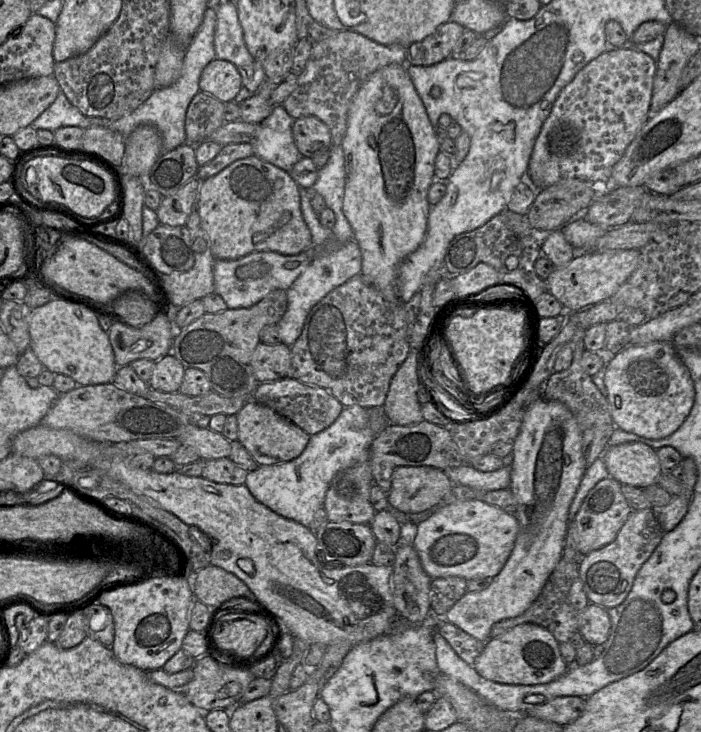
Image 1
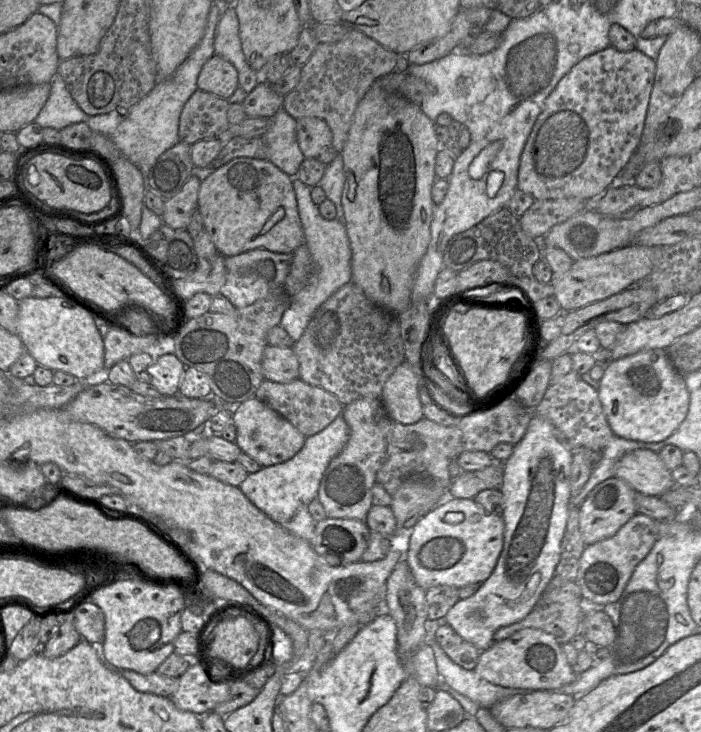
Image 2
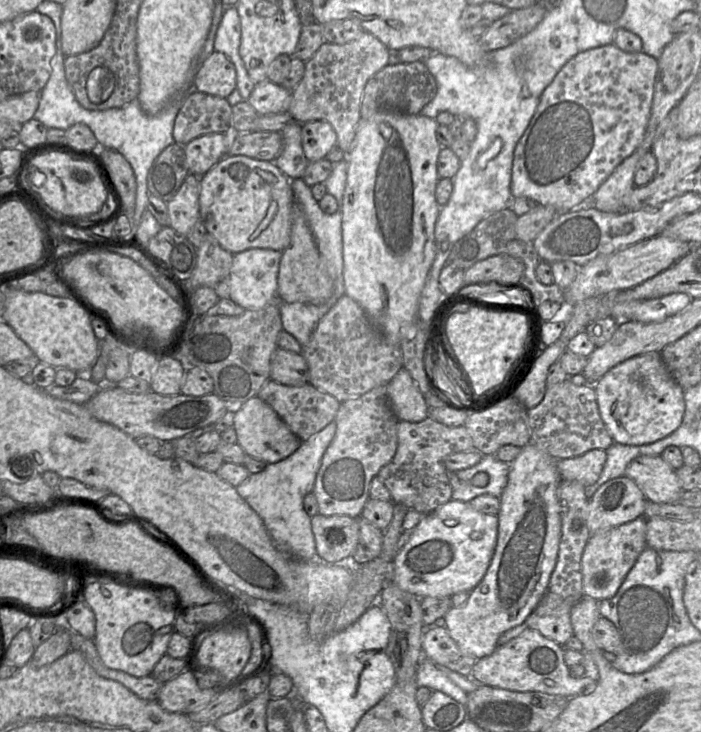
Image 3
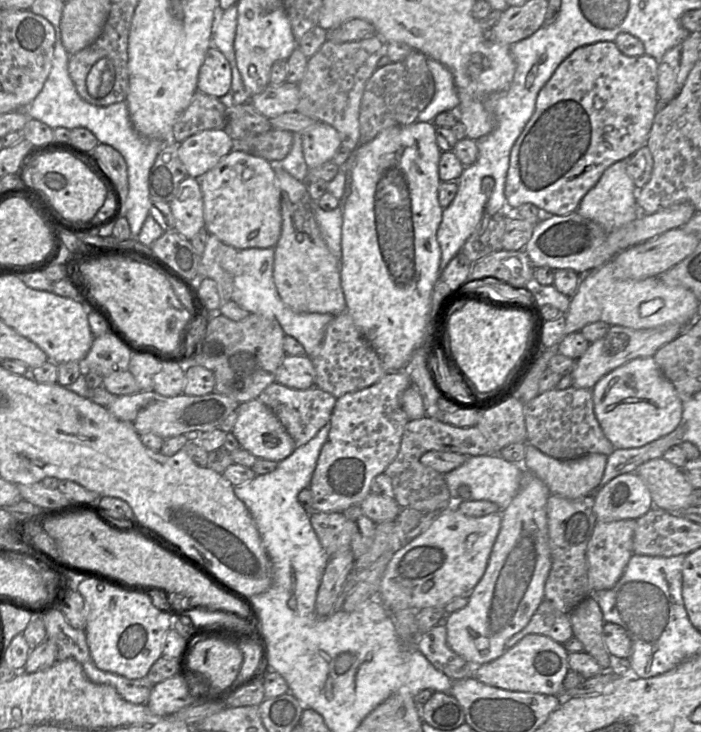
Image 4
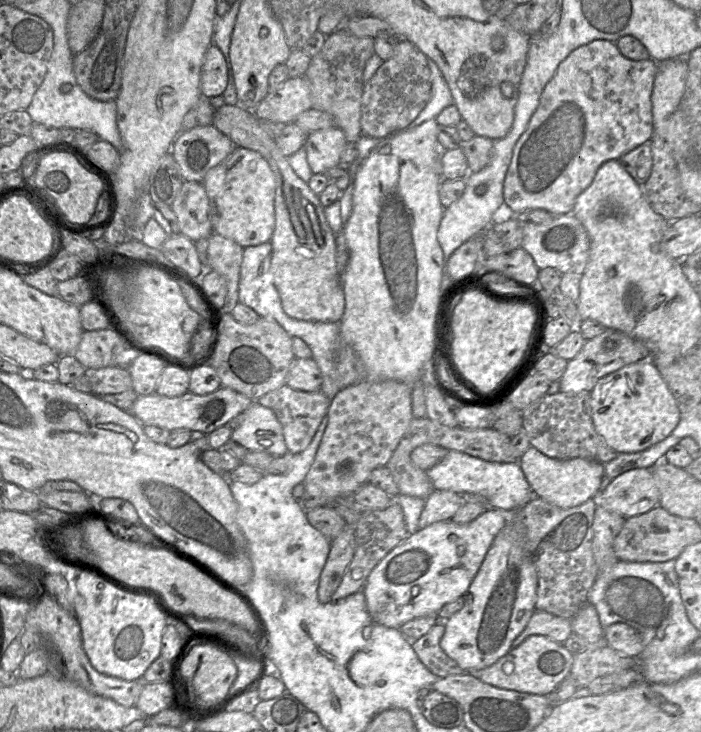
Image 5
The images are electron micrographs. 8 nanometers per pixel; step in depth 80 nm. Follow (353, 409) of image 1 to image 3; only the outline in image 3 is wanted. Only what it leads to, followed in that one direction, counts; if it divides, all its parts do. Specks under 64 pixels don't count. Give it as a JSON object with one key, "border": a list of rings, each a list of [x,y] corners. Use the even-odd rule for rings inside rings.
{"border":[[[333,420],[320,432],[302,441],[292,455],[279,462],[267,464],[263,471],[251,474],[235,487],[237,493],[262,519],[276,545],[298,560],[318,559],[311,517],[304,510],[303,500],[308,493],[313,492],[322,457],[335,433],[336,423]]]}

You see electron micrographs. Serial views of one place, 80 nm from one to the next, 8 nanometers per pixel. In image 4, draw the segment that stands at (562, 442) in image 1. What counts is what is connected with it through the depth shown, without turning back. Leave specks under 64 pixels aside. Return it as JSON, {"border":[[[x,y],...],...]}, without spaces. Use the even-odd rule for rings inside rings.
{"border":[[[523,469],[520,488],[511,503],[502,512],[502,523],[493,545],[485,573],[469,594],[467,606],[447,616],[447,644],[459,656],[474,666],[494,661],[505,652],[508,639],[528,625],[544,600],[544,588],[552,567],[547,518],[547,500],[550,491],[534,474]]]}

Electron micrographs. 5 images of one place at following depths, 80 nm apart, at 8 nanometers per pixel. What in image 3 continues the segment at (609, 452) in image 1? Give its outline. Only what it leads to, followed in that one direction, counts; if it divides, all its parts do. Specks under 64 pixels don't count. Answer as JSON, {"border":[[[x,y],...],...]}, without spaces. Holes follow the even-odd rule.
{"border":[[[661,455],[636,457],[624,475],[636,483],[647,501],[654,503],[677,503],[684,491],[675,469]]]}

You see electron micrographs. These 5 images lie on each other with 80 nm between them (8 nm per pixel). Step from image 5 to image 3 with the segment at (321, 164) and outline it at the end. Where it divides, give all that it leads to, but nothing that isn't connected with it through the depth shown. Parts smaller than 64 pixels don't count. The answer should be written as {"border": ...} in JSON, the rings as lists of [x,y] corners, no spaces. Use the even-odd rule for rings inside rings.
{"border":[[[325,120],[301,124],[302,149],[309,162],[325,159],[327,153],[337,146],[337,135]]]}

